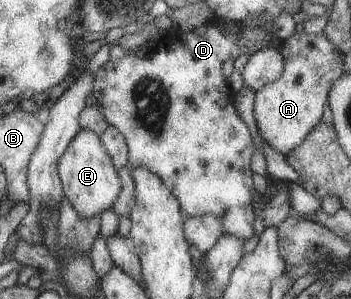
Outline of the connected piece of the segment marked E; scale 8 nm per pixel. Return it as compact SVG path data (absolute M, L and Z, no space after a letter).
M81 129L72 139L66 152L59 158L58 172L63 184L63 196L80 213L81 219L99 215L113 207L118 193L121 193L122 183L113 165L113 157L109 155L97 133L91 130Z

